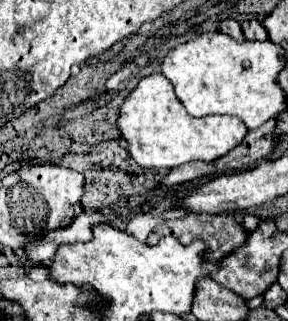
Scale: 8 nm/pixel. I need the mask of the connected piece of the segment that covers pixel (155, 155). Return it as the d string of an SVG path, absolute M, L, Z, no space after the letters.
M149 74L131 90L119 108L117 128L121 140L129 144L129 156L143 168L177 168L193 160L213 162L241 144L247 134L247 126L233 116L189 116L163 74Z

